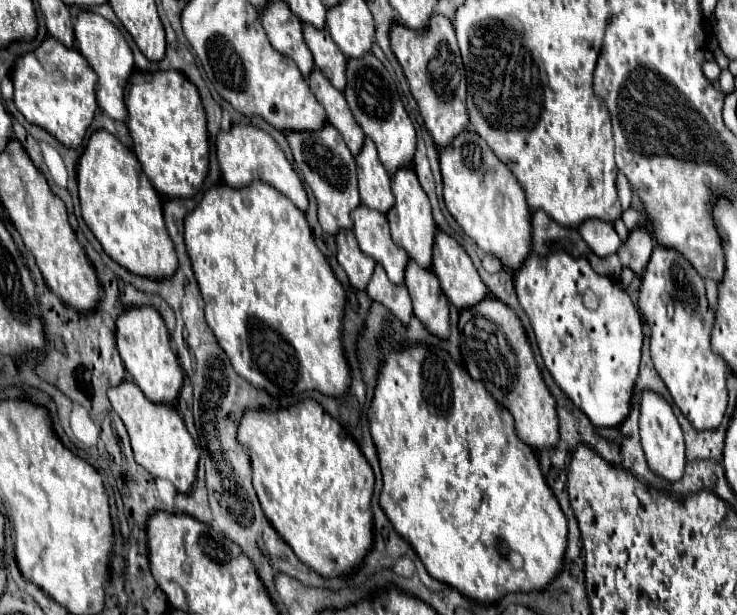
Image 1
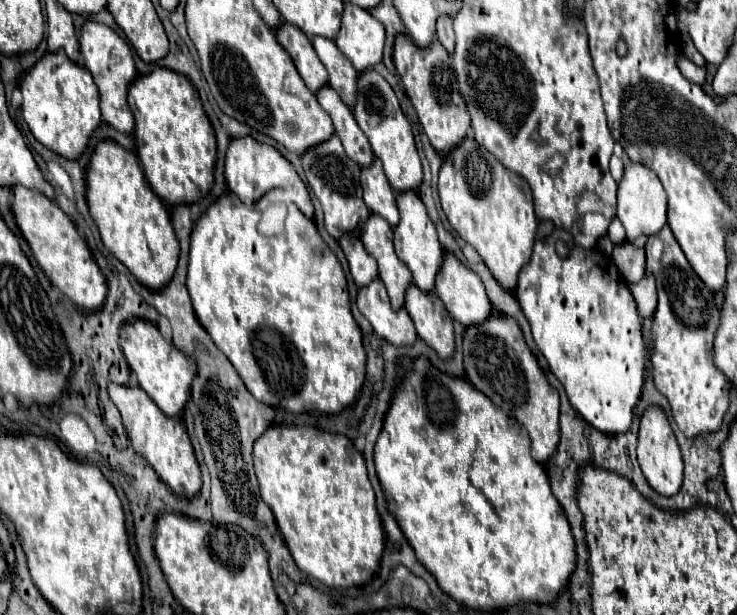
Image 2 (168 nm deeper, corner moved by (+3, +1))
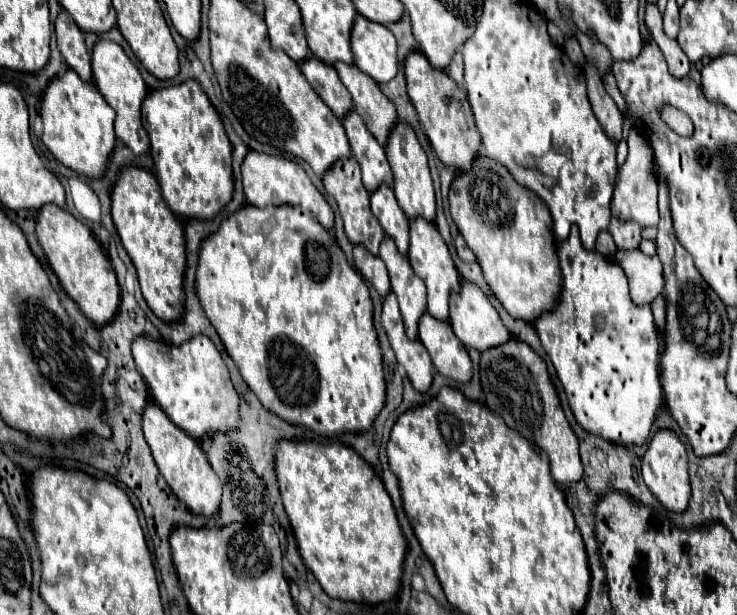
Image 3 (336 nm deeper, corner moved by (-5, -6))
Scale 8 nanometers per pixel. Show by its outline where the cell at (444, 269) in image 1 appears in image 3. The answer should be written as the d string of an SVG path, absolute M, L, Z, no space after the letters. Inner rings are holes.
M463 281L461 291L451 295L451 307L449 307L449 311L451 311L449 323L451 323L453 331L455 331L455 335L459 337L459 341L467 349L477 349L479 353L483 353L485 349L501 347L503 343L507 343L507 339L511 339L511 333L507 331L507 327L503 327L503 321L499 319L499 313L489 303L489 299L485 297L485 293L477 285L473 285L469 281Z

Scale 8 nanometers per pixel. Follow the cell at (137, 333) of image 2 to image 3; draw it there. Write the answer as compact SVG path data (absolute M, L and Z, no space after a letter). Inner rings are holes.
M205 335L193 337L179 347L139 337L133 343L133 359L147 381L155 403L159 403L169 419L187 435L201 439L215 433L227 435L239 427L239 393L229 379L221 353Z

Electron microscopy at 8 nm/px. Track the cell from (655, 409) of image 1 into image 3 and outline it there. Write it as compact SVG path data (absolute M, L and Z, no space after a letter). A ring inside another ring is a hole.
M661 429L655 433L655 437L649 443L649 449L641 457L641 473L643 473L645 485L661 501L663 507L667 507L673 513L683 513L687 509L689 497L691 497L691 485L689 485L689 473L687 473L687 451L673 431Z

